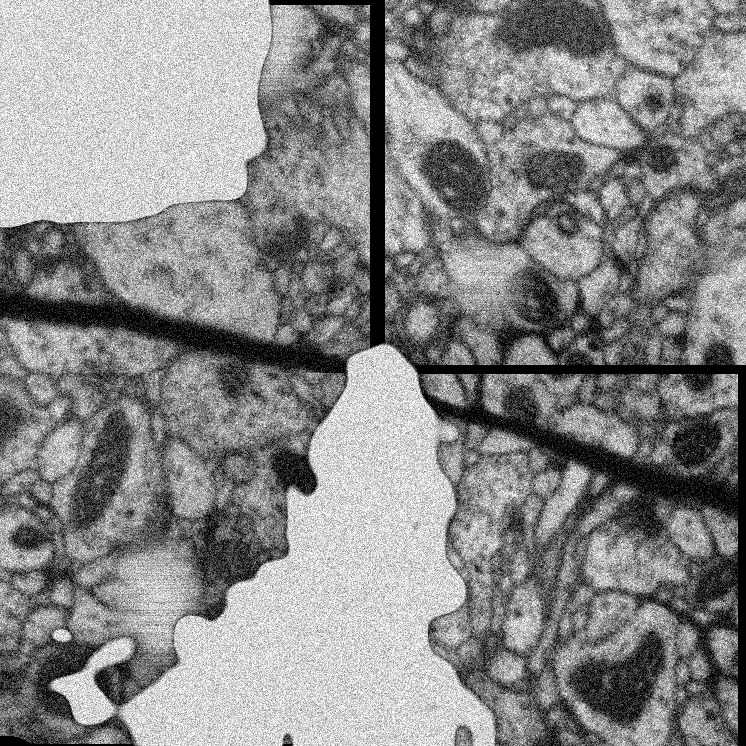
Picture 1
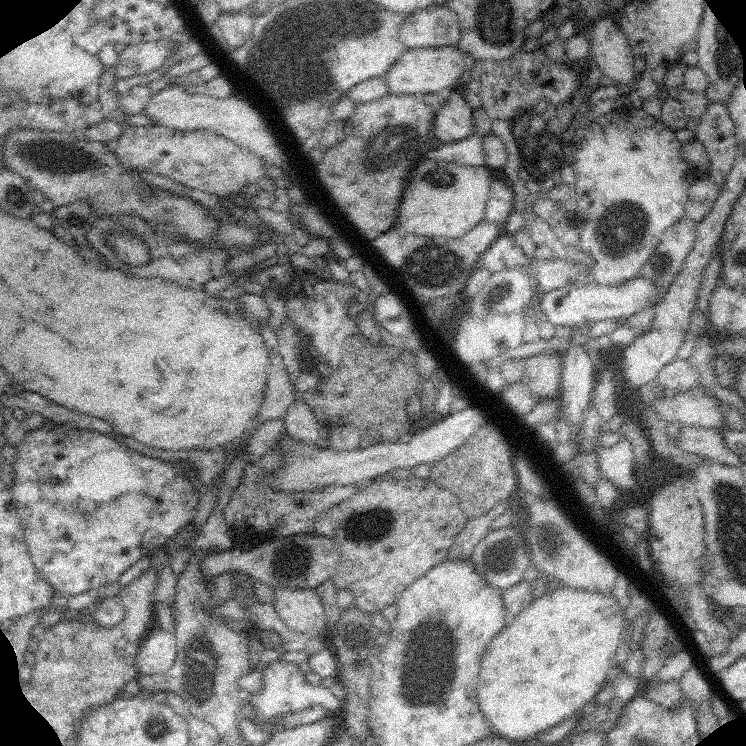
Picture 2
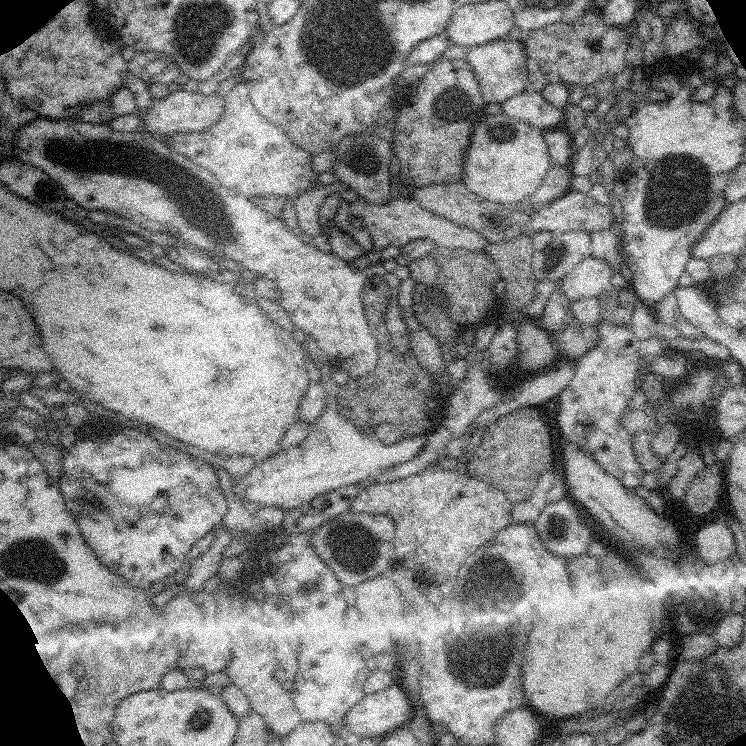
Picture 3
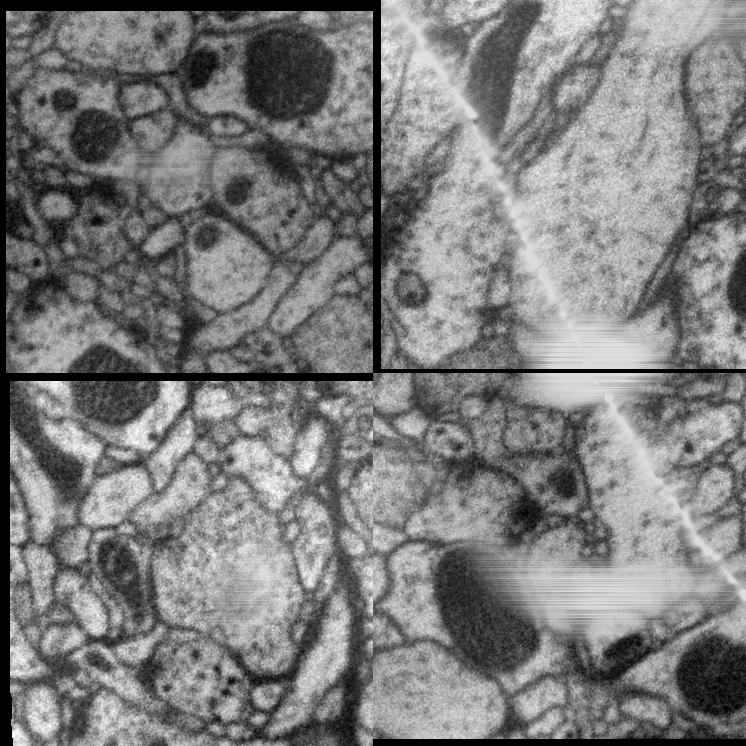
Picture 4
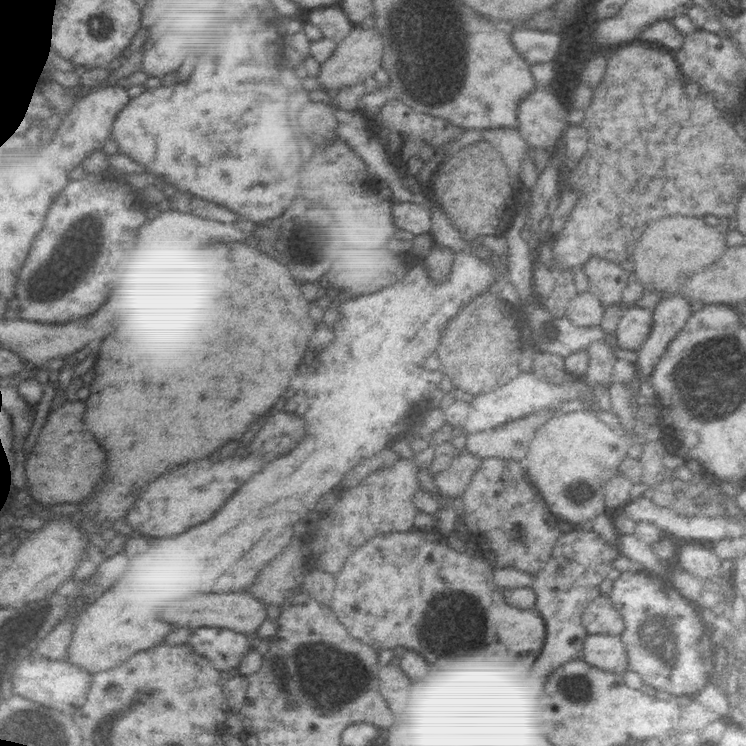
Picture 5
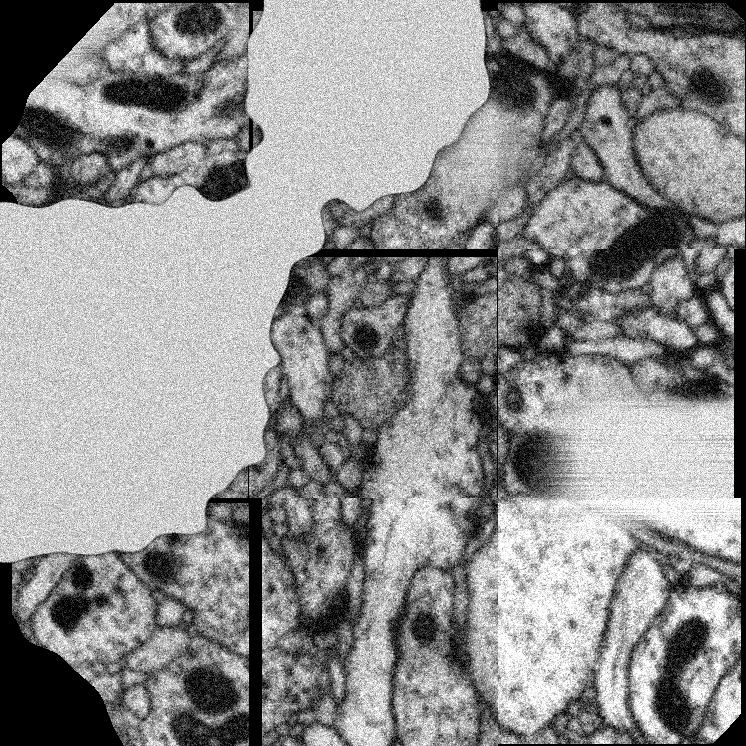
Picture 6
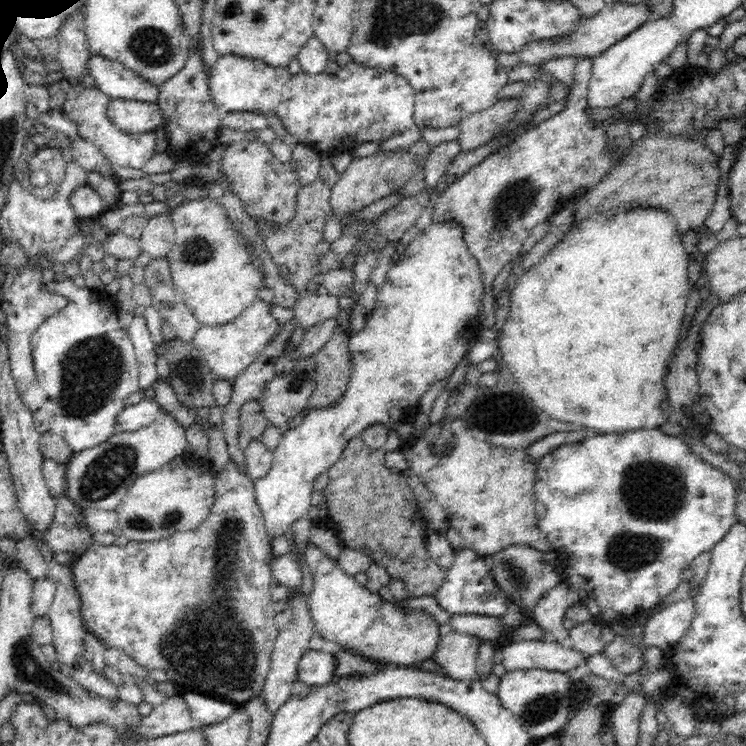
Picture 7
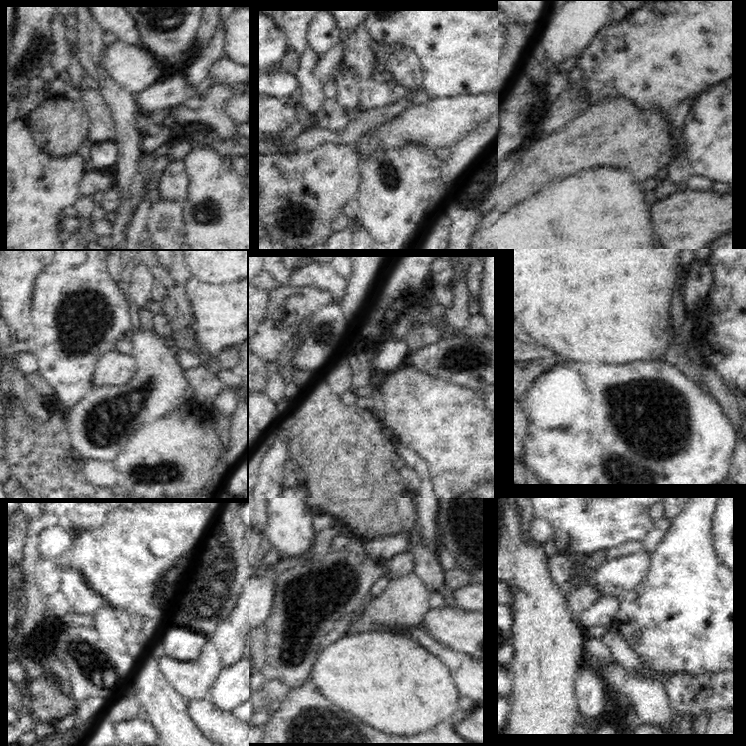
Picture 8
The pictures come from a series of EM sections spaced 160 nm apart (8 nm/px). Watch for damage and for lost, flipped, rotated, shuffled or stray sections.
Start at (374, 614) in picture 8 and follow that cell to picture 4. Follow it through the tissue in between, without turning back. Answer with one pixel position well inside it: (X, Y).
(557, 550)

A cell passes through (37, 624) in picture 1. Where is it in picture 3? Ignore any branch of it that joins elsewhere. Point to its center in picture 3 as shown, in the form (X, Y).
(308, 737)

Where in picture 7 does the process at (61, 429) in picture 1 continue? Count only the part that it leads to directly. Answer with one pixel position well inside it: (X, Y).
(664, 629)

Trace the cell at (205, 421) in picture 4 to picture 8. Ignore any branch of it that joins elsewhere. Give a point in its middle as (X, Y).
(115, 368)

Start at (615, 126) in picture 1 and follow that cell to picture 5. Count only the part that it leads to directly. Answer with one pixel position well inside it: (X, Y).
(599, 617)

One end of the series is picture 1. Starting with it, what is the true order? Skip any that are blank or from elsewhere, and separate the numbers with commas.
1, 2, 3, 4, 5, 6, 7, 8

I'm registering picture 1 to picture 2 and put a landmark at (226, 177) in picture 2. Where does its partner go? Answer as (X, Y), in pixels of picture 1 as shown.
(333, 134)

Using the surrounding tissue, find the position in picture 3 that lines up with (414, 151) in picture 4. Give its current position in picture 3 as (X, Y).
(299, 191)

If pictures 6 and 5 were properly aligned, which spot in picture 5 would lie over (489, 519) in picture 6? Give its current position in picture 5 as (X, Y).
(311, 342)

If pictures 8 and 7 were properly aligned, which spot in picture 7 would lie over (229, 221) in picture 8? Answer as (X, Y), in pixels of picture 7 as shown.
(217, 265)

